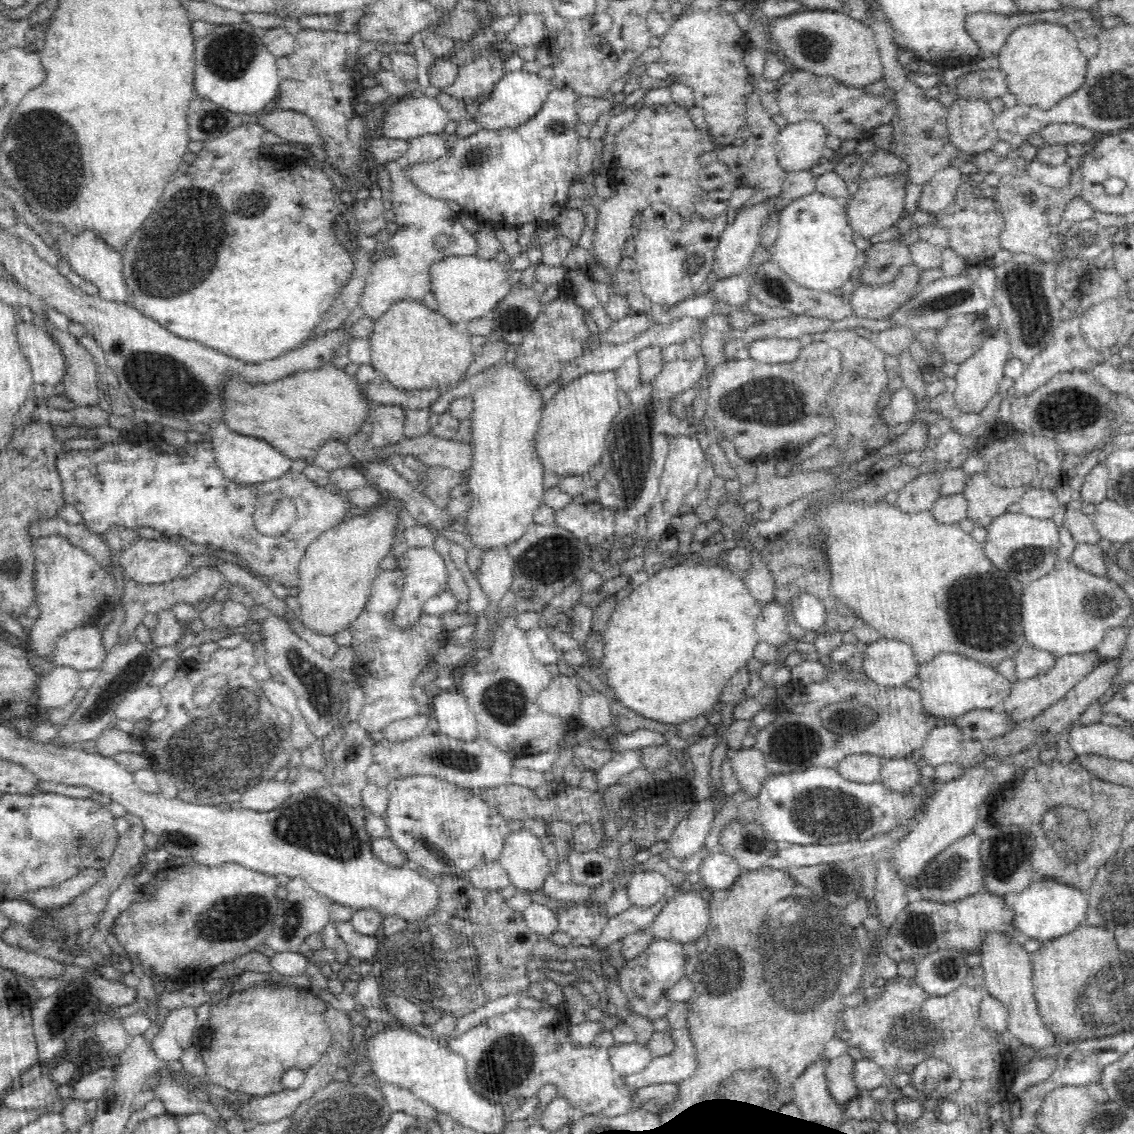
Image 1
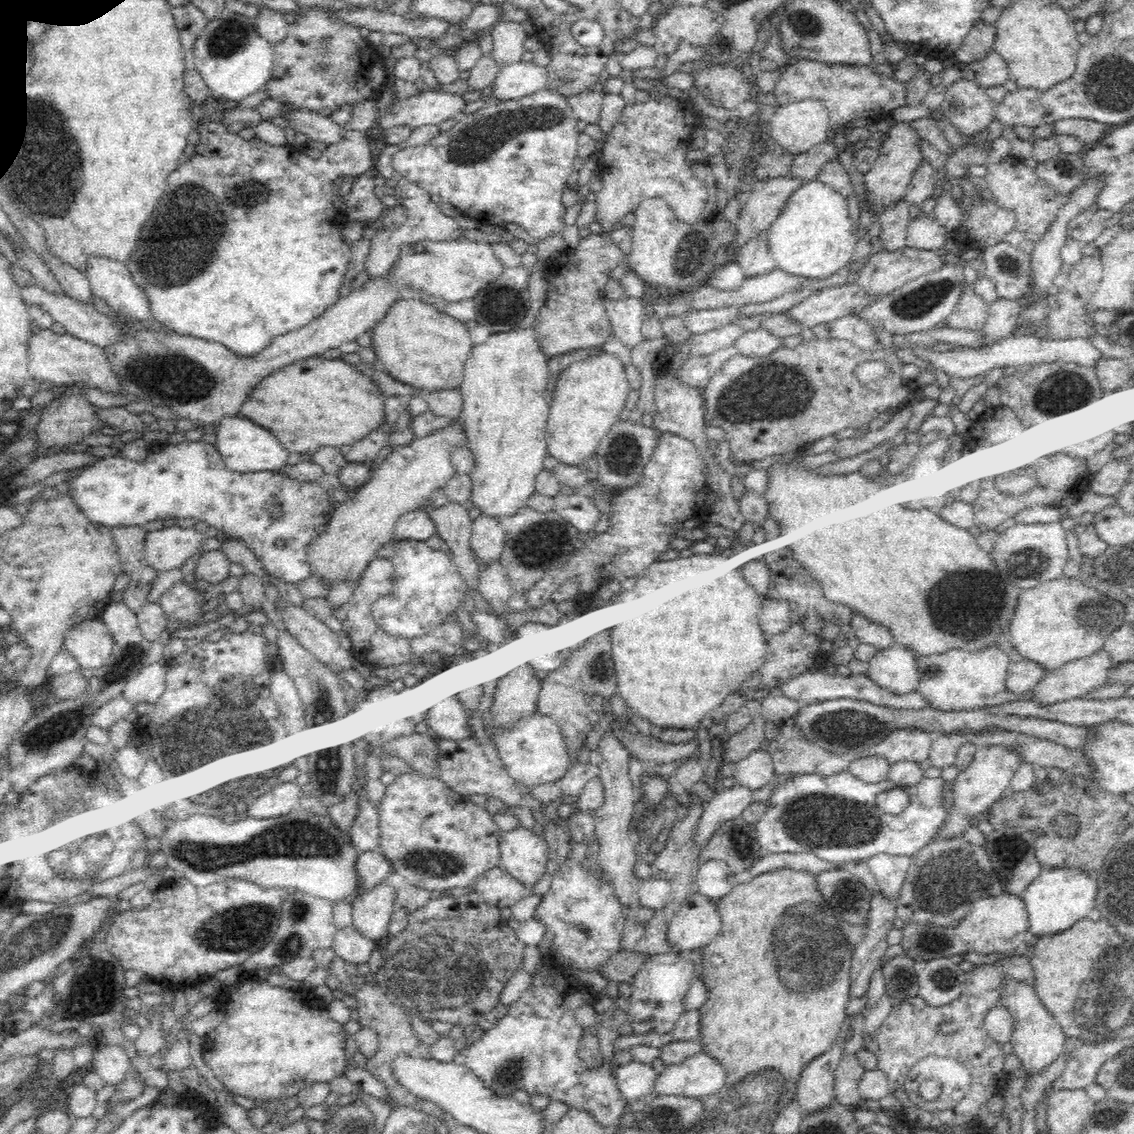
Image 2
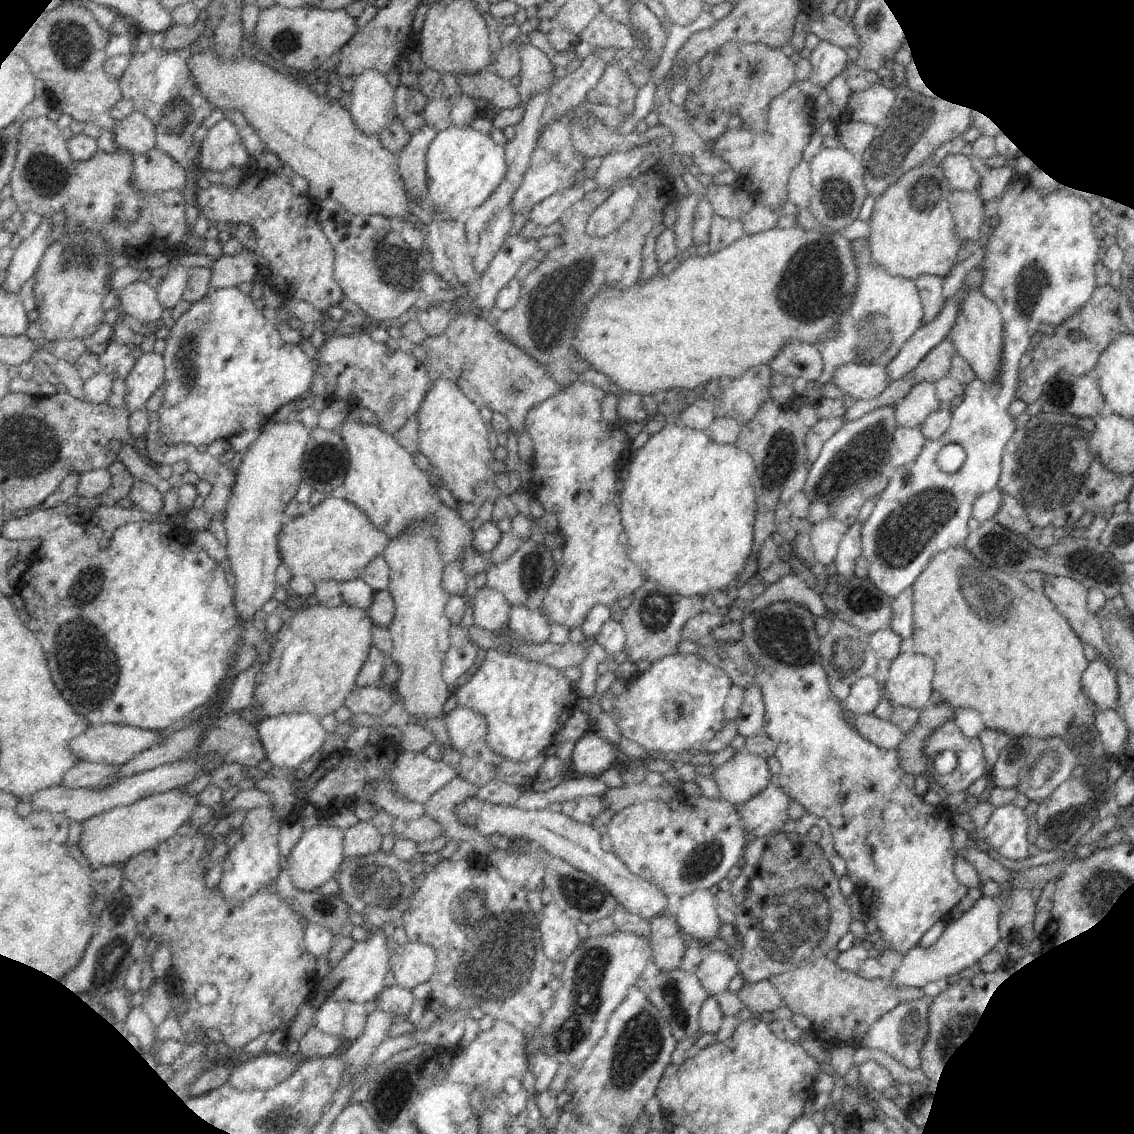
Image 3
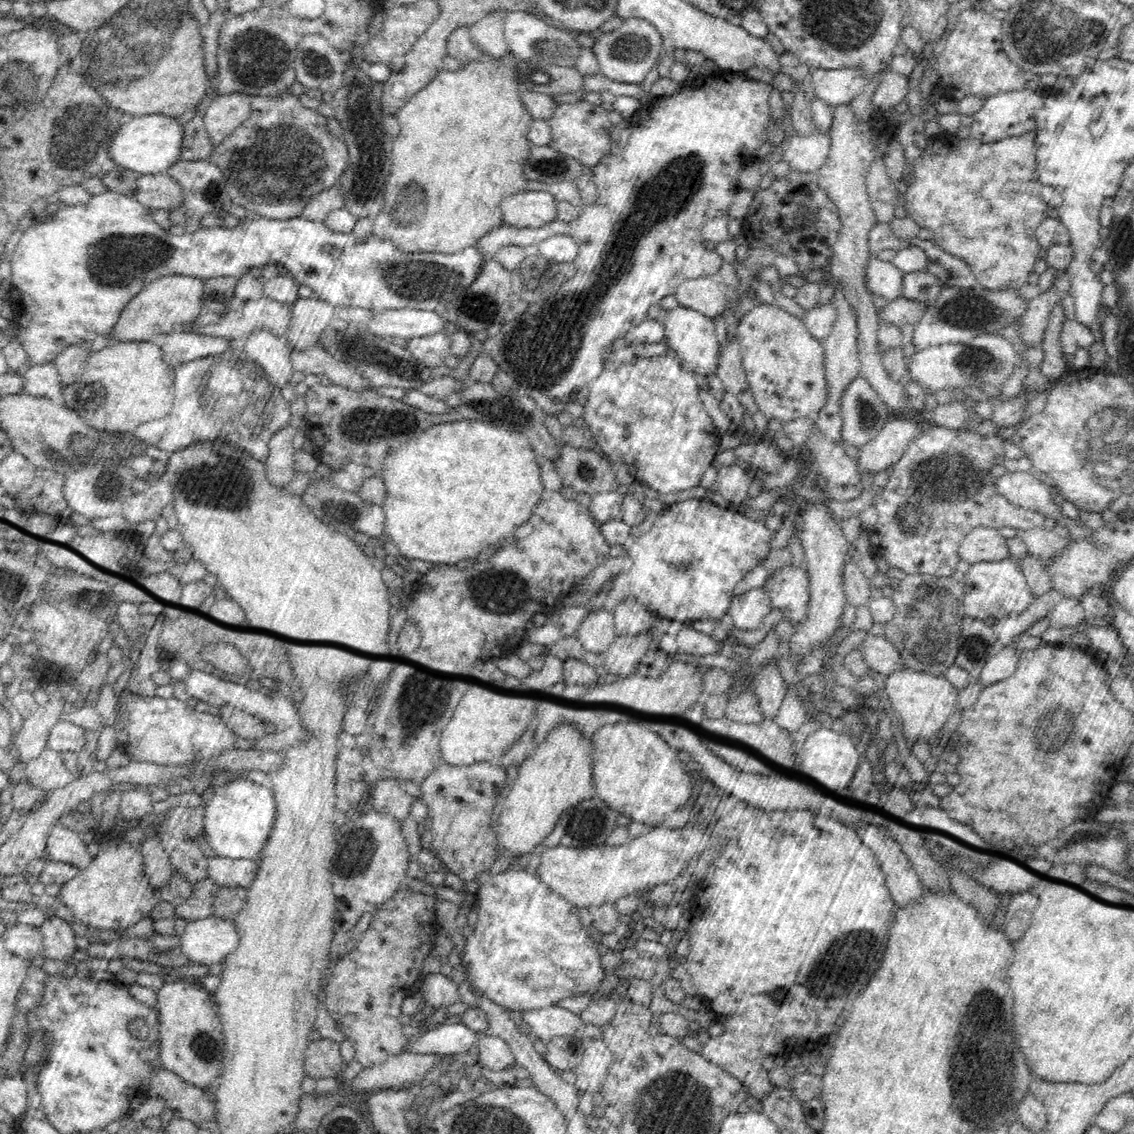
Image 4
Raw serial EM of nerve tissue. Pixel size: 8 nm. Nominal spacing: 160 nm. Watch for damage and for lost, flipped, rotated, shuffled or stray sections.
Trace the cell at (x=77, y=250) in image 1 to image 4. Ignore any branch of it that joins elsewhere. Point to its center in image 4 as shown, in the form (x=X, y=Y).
(x=905, y=886)

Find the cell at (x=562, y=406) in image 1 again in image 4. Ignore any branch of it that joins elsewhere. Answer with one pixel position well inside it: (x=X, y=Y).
(x=487, y=719)

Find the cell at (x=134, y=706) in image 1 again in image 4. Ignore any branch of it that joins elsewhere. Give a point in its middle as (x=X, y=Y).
(x=984, y=543)

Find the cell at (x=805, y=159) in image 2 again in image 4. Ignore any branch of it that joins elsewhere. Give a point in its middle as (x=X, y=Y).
(x=199, y=906)

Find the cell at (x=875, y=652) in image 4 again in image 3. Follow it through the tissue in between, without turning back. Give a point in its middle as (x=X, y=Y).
(x=364, y=837)

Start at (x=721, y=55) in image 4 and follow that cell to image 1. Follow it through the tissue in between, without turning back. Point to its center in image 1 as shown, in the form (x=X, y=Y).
(x=426, y=1067)

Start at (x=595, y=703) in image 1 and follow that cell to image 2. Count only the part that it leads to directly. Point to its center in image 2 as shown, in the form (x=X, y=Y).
(x=617, y=846)

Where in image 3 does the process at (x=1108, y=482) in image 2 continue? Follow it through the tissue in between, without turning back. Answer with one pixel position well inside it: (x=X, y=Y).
(x=829, y=60)

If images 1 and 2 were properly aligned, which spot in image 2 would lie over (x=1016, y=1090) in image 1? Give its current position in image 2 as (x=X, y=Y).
(x=1017, y=1093)

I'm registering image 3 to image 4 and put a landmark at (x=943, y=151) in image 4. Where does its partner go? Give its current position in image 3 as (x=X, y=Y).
(x=797, y=1079)

